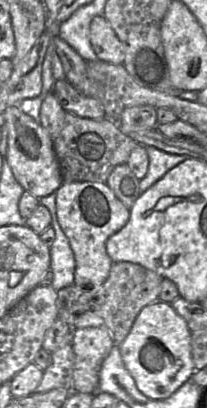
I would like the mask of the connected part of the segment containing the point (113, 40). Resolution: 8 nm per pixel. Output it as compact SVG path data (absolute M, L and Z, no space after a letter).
M96 16L91 21L89 39L100 61L123 65L124 45L103 16Z

